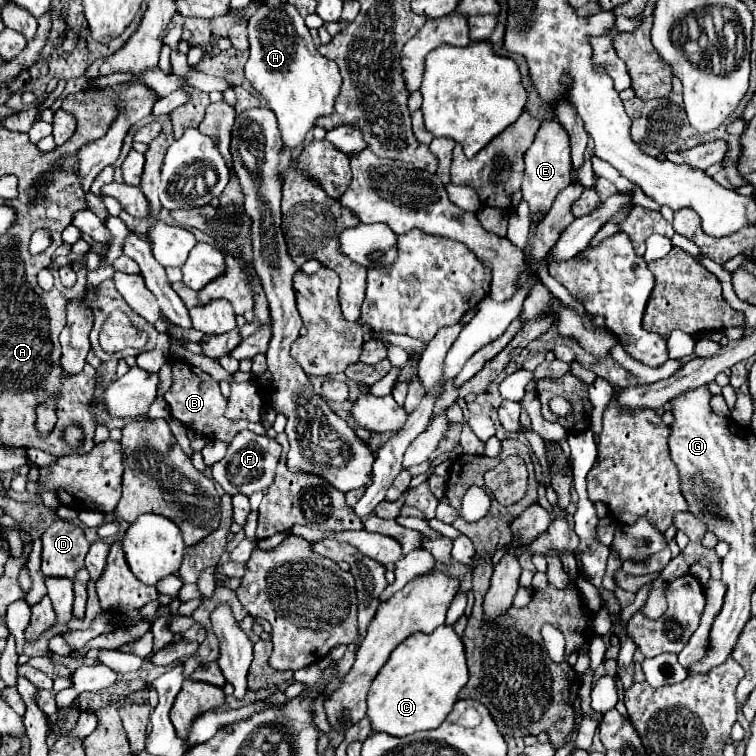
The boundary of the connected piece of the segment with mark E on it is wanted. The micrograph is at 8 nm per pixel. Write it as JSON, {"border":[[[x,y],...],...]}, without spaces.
{"border":[[[543,120],[531,148],[525,152],[525,176],[523,176],[523,200],[529,204],[531,214],[541,210],[547,212],[555,196],[571,184],[571,144],[565,126],[559,120]]]}

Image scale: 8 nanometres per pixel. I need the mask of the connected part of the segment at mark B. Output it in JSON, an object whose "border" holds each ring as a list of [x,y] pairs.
{"border":[[[173,360],[173,384],[163,394],[163,398],[167,400],[167,404],[171,408],[171,414],[175,418],[179,418],[179,422],[183,422],[187,428],[191,428],[195,432],[201,432],[207,438],[213,438],[215,436],[217,440],[231,442],[233,436],[244,429],[257,432],[257,434],[265,434],[263,424],[253,424],[253,422],[244,419],[227,420],[223,416],[225,414],[225,408],[227,408],[227,398],[221,394],[219,382],[213,380],[203,370],[195,368],[195,366],[189,366],[189,364],[183,364],[183,362],[175,362]]]}

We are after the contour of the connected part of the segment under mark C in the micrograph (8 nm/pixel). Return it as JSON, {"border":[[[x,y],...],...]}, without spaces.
{"border":[[[441,624],[429,634],[413,634],[401,646],[397,646],[379,670],[371,684],[367,698],[367,714],[375,732],[387,732],[393,736],[407,736],[419,730],[437,728],[453,704],[459,700],[459,690],[467,684],[467,656],[465,644],[453,626]]]}

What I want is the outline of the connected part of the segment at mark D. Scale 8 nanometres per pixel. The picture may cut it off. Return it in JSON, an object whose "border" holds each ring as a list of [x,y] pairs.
{"border":[[[57,520],[43,532],[41,572],[45,576],[73,578],[83,568],[89,542],[79,526],[73,522]]]}

